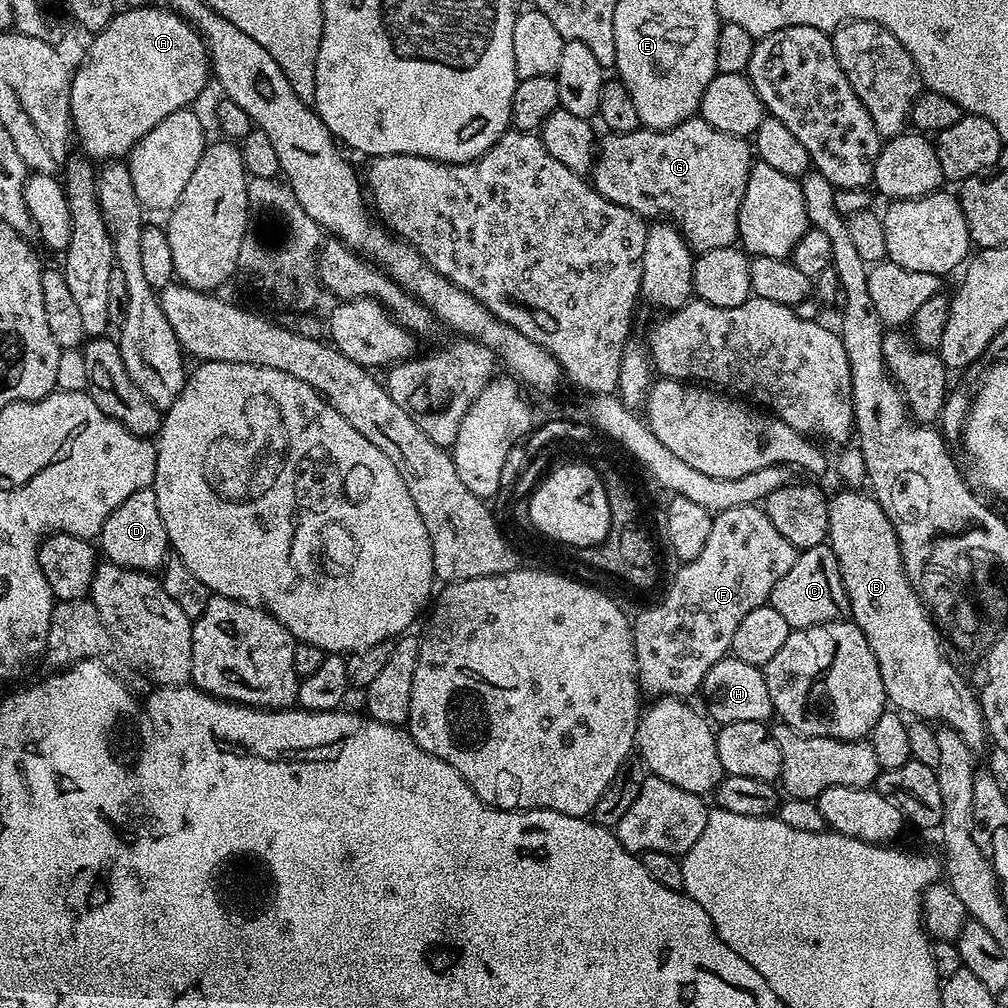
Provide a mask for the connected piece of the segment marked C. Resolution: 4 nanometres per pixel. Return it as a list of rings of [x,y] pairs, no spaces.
[[[825,542],[805,548],[797,555],[794,566],[778,578],[778,586],[770,594],[768,604],[782,618],[786,618],[789,629],[809,628],[819,624],[832,624],[848,612],[848,595],[842,582],[840,563],[832,545]]]

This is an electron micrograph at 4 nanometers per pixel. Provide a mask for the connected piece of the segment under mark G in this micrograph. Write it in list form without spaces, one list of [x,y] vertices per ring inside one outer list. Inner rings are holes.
[[[699,118],[673,128],[614,132],[605,137],[601,144],[599,141],[590,169],[596,191],[642,217],[670,217],[693,253],[737,243],[740,207],[754,163],[753,145],[745,137],[714,130]]]

